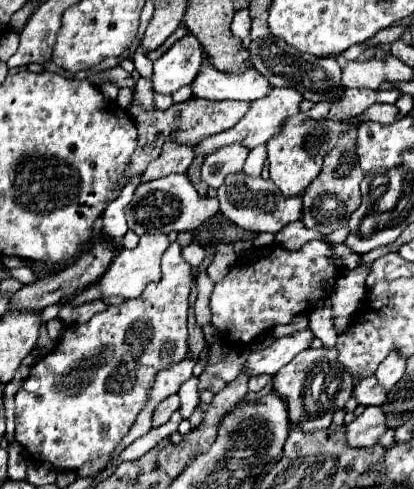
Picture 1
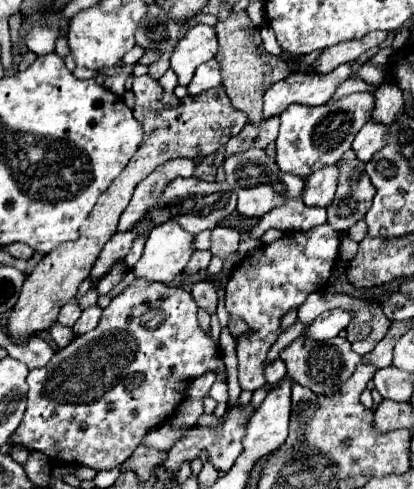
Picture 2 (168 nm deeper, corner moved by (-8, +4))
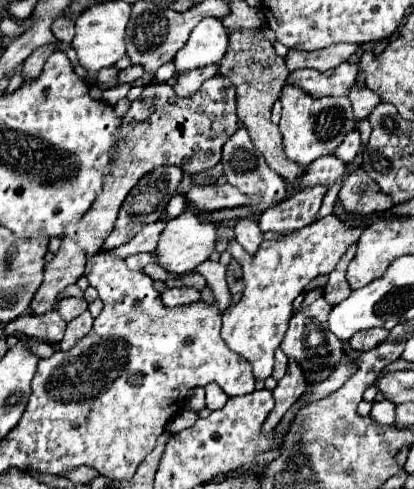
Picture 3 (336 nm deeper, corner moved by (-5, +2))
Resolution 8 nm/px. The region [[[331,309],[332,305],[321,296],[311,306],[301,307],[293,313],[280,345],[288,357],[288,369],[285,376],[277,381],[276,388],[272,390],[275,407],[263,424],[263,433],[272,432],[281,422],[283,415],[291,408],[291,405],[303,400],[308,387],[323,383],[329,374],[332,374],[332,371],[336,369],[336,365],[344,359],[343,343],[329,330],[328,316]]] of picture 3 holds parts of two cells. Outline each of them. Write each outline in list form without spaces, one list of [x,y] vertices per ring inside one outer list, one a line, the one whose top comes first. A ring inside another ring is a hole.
[[[323,296],[311,306],[299,308],[293,313],[285,337],[281,341],[280,348],[288,359],[298,362],[309,386],[323,383],[336,369],[336,365],[344,359],[343,343],[329,330],[328,316],[331,309],[332,305]]]
[[[288,359],[287,373],[277,381],[276,388],[272,390],[275,407],[265,420],[262,432],[272,432],[281,422],[283,415],[291,408],[291,405],[303,400],[308,387],[308,381],[306,381],[305,373],[302,373],[301,366],[298,366],[298,362],[294,359]]]

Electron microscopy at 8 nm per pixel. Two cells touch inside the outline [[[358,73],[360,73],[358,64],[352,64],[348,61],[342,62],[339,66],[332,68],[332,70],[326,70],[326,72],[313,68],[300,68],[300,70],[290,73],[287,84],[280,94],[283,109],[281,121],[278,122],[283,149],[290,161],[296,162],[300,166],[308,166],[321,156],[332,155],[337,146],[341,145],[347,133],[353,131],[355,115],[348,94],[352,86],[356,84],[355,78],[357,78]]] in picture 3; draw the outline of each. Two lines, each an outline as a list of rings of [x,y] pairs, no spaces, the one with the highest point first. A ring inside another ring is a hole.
[[[345,61],[326,72],[313,68],[300,68],[290,73],[287,84],[300,86],[313,98],[340,97],[349,94],[352,86],[356,84],[355,78],[358,73],[360,73],[358,64]]]
[[[286,84],[280,94],[280,101],[283,109],[278,125],[283,149],[286,157],[297,165],[308,166],[321,156],[332,155],[347,133],[354,129],[355,115],[348,95],[313,98],[300,86]]]

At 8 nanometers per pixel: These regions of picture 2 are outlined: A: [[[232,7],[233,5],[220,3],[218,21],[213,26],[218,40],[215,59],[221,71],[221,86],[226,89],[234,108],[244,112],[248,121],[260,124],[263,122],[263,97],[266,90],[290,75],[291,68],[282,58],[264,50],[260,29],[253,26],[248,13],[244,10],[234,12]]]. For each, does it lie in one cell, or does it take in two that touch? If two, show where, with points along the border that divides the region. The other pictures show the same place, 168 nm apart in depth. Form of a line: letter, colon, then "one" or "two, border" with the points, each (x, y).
A: one

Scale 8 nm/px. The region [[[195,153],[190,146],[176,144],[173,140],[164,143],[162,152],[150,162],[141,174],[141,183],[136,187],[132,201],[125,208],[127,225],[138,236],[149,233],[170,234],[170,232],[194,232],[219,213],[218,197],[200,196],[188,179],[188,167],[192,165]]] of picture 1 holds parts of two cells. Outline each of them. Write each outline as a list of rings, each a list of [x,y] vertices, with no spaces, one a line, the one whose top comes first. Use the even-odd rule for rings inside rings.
[[[168,140],[164,143],[160,156],[150,162],[146,171],[141,174],[141,183],[151,182],[174,173],[184,174],[192,165],[194,157],[194,149],[190,146],[179,145],[173,140]]]
[[[174,173],[151,182],[139,183],[132,201],[125,208],[127,225],[138,236],[149,233],[194,232],[219,213],[218,197],[200,196],[187,174]]]

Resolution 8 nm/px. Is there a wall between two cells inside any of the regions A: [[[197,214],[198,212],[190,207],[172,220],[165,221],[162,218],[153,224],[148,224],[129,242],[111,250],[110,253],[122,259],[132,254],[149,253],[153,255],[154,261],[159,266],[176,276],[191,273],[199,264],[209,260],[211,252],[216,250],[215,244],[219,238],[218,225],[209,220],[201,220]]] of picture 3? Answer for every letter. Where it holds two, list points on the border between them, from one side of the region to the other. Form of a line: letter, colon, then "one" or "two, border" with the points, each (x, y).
A: two, border (166, 221), (158, 238), (152, 254)

